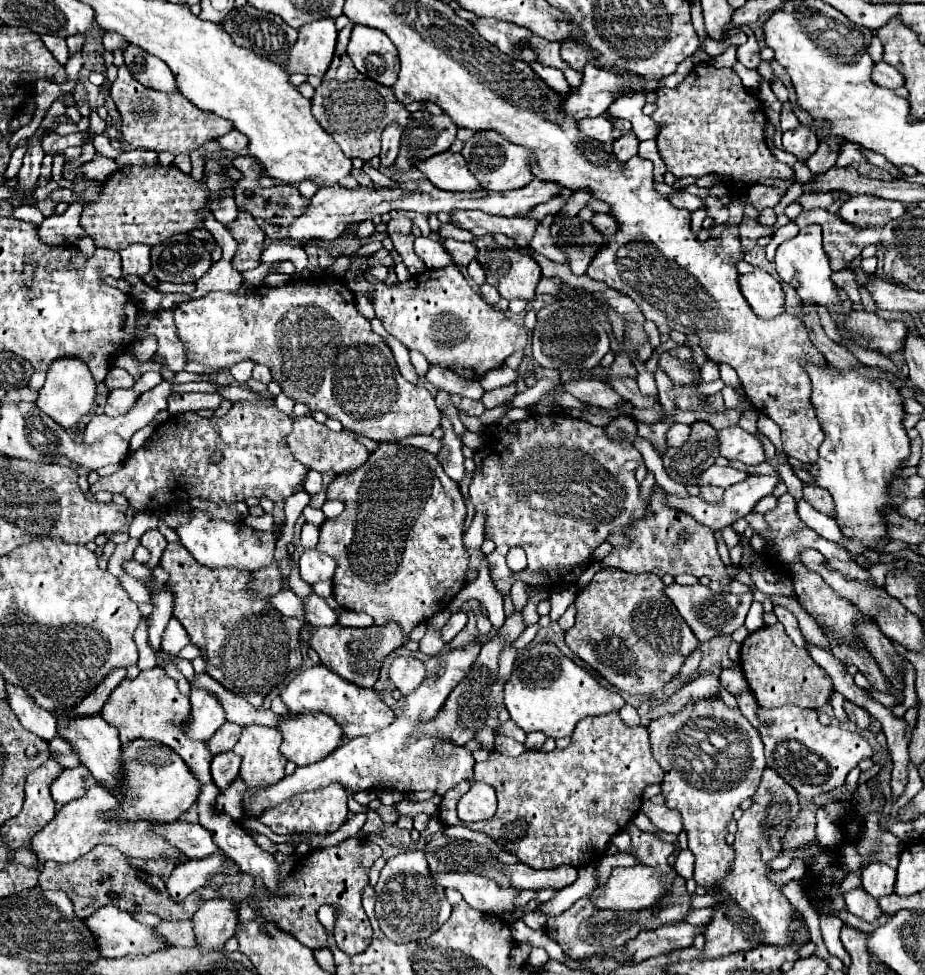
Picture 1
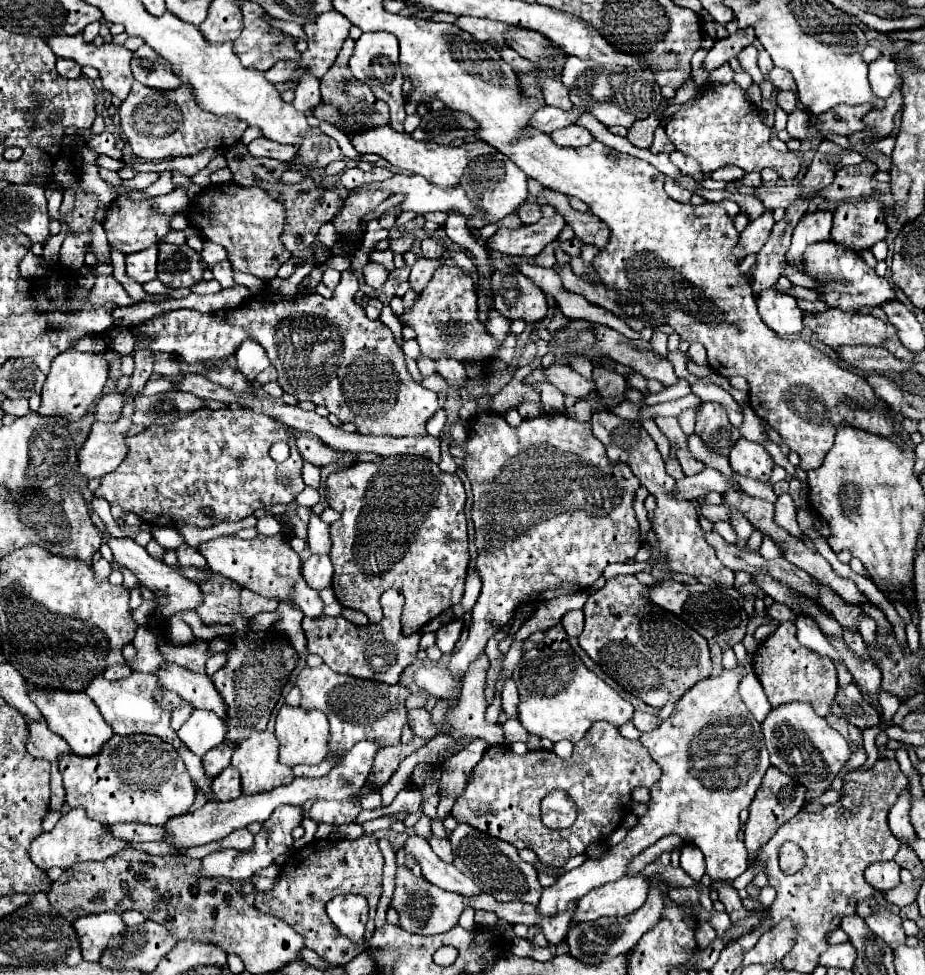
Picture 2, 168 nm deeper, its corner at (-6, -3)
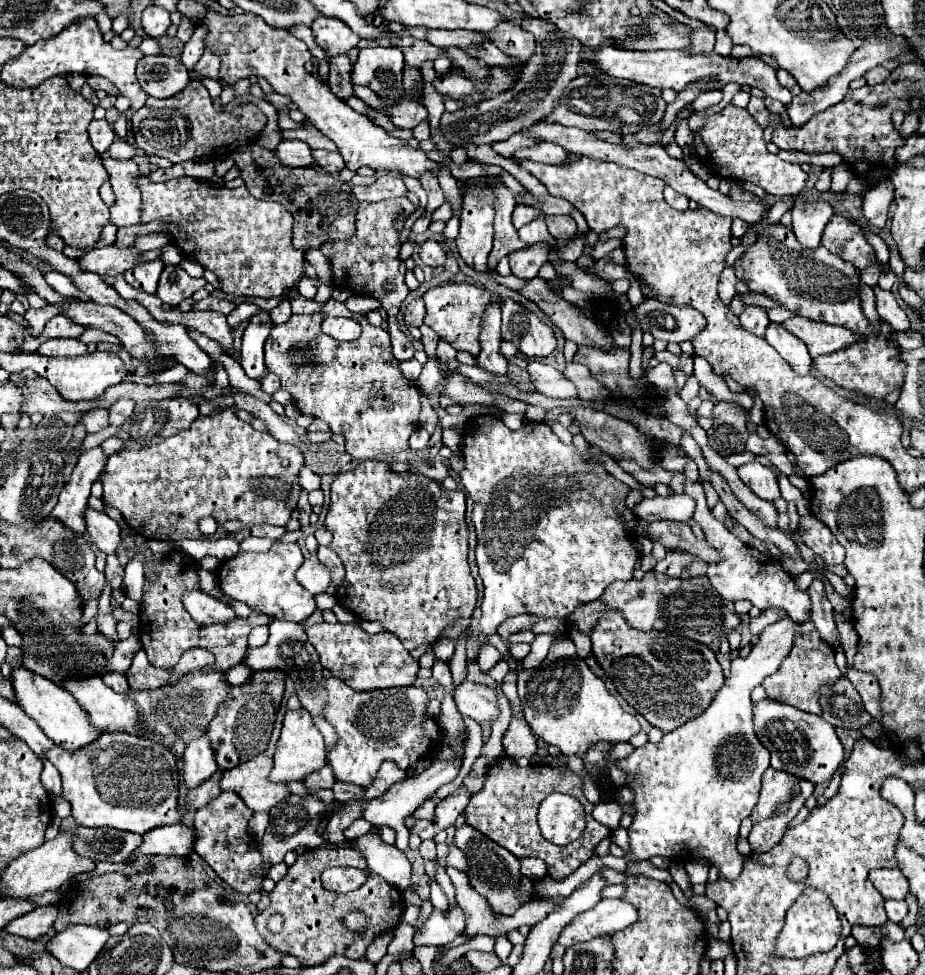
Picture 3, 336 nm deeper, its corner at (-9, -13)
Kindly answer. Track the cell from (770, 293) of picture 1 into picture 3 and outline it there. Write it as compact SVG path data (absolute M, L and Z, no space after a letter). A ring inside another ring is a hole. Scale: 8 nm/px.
M770 323L764 337L794 367L794 371L798 371L800 375L810 371L812 357L810 357L808 349L806 349L804 341L794 337L782 323Z

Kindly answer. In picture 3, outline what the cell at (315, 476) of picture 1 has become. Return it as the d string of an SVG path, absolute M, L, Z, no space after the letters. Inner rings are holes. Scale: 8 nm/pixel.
M304 467L300 471L300 485L306 491L316 491L316 489L320 489L320 477L314 471L310 471L308 467Z

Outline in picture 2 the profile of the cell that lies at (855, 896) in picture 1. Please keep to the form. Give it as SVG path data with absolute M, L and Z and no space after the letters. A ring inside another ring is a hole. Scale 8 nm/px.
M879 907L871 917L865 919L867 927L879 935L893 951L895 951L895 945L903 945L907 935L901 927L901 917L899 915L893 915L889 913L885 907Z

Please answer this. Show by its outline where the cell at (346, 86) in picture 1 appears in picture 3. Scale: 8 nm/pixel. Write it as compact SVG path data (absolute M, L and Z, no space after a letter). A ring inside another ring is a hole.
M338 55L338 57L330 59L328 85L338 99L348 99L348 97L354 95L354 85L352 85L352 79L350 79L350 71L352 71L352 63L350 63L348 55Z

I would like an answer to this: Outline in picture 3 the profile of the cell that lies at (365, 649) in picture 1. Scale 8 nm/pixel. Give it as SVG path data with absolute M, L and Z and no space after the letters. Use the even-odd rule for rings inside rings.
M312 625L306 629L308 641L318 651L322 667L326 667L334 677L342 679L348 687L356 691L366 689L386 689L386 687L410 687L418 677L418 661L404 649L400 639L394 633L370 635L358 625Z

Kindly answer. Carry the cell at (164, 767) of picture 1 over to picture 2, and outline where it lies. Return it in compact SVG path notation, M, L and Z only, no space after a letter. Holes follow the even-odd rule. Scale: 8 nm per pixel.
M113 735L95 757L63 753L59 771L71 807L83 807L99 823L137 821L165 825L167 819L185 815L195 799L195 785L177 751L155 735Z

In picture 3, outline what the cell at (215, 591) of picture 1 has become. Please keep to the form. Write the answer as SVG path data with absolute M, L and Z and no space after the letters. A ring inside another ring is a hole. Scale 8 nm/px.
M270 669L270 671L254 671L248 683L230 689L228 697L220 703L216 717L208 727L208 735L210 741L214 743L216 763L220 769L232 769L244 763L246 759L252 759L254 755L266 751L266 745L274 729L276 713L284 695L284 685L286 673Z

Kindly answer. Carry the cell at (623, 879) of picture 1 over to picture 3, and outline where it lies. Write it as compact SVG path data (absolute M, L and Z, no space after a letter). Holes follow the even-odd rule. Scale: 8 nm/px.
M602 899L596 907L578 915L578 919L562 931L562 939L558 939L558 943L570 947L592 937L616 933L630 927L636 919L638 911L632 903L624 899Z

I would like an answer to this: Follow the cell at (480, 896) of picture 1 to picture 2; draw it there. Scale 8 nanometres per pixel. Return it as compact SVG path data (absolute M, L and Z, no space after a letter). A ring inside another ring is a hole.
M415 835L409 837L407 843L403 845L405 853L409 853L411 857L415 857L415 861L421 867L423 879L437 885L443 891L453 891L453 893L461 893L461 895L479 895L481 889L469 879L465 877L461 871L457 871L453 865L443 863L429 847L429 843Z

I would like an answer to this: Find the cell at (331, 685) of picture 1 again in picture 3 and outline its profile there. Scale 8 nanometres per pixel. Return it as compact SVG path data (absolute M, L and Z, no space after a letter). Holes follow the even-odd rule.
M328 677L324 683L328 695L326 695L326 707L322 709L324 719L336 729L336 743L328 753L327 763L334 771L336 781L354 783L360 787L368 787L374 781L374 775L378 773L382 761L394 761L398 767L408 769L412 761L420 757L428 757L440 747L440 731L432 717L426 715L426 703L428 695L420 687L394 687L394 689L374 689L374 691L354 691L346 683L342 683L336 677Z

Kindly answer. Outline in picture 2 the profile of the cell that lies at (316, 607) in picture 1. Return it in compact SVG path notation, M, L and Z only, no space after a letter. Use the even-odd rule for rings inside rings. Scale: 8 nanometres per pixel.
M227 535L227 537L219 537L219 539L203 543L199 547L199 553L207 559L209 569L213 573L219 573L239 583L239 587L247 587L255 593L261 593L263 597L291 601L291 605L295 605L307 617L319 617L323 613L325 605L319 597L319 591L311 589L303 581L301 557L291 549L289 541L283 535L275 535L275 537L257 535L255 539L239 539L235 535Z

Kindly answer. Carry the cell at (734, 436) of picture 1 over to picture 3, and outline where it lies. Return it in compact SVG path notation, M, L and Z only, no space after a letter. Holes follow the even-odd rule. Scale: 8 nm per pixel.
M752 461L752 463L740 465L738 467L738 477L760 499L774 501L774 499L780 497L776 475L770 471L770 467L762 465L760 461Z

